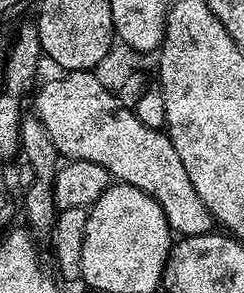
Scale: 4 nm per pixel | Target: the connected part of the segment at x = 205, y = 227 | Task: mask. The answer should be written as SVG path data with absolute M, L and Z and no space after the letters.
M71 70L62 73L62 78L42 81L36 87L35 117L47 128L47 136L51 136L58 155L65 160L87 160L91 164L99 164L107 168L110 179L147 192L147 196L154 198L159 208L163 208L163 216L167 216L167 224L174 235L190 238L210 233L215 226L213 214L207 204L199 200L199 192L195 192L195 184L191 184L187 177L187 168L183 168L183 160L179 160L179 152L175 152L175 144L171 144L168 133L164 129L147 128L147 124L143 124L143 120L125 107L116 93L108 90L95 75L87 70Z

